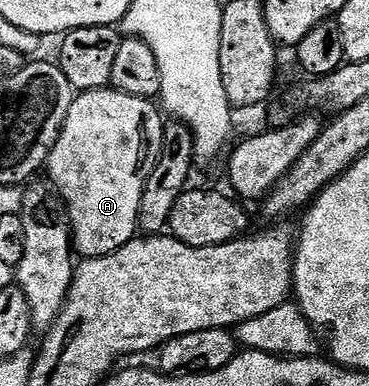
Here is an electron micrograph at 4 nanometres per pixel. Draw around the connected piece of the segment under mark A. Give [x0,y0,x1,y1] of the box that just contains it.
[45,86,164,257]

